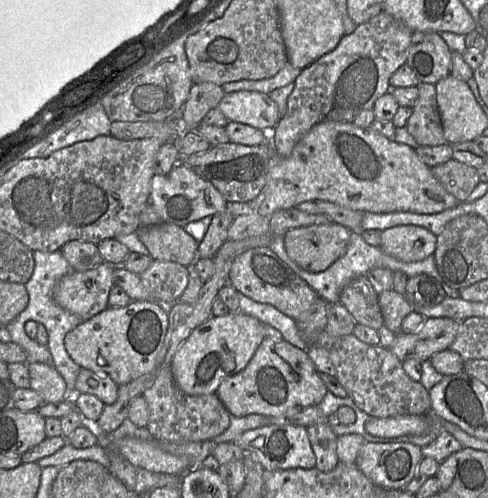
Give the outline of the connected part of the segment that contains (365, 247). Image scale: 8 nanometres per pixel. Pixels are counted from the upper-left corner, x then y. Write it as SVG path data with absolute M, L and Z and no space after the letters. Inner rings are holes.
M351 232L346 253L325 271L318 273L304 271L297 267L292 261L290 261L290 267L305 280L313 290L315 290L319 297L323 298L329 304L340 303L339 299L343 288L352 280L367 275L367 273L374 268L387 268L394 273L400 271L405 273L408 277L413 277L422 273L432 277L438 277L433 255L430 255L421 261L403 262L384 253L380 247L368 244L357 232Z

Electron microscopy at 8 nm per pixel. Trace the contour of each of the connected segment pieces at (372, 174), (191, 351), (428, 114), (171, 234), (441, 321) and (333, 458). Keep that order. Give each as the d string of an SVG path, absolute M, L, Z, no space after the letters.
M326 121L313 126L296 144L288 157L280 157L272 149L272 156L262 190L264 201L254 211L270 217L281 209L296 208L313 200L333 202L351 210L371 213L412 212L435 214L456 207L460 201L447 192L433 176L430 167L411 146L390 140L371 127L361 128L351 122Z
M241 311L211 316L190 333L173 356L171 371L174 380L185 394L214 394L225 378L247 366L264 338L264 324Z
M419 83L418 99L406 128L419 146L448 144L443 131L434 84Z
M162 223L140 227L136 233L153 260L189 266L198 257L199 243L182 227L175 224Z
M427 318L417 332L399 333L389 349L401 362L415 359L422 363L436 353L449 349L459 325L450 318Z
M330 423L315 424L307 427L308 438L316 457L315 468L329 472L339 461L337 456L337 438Z

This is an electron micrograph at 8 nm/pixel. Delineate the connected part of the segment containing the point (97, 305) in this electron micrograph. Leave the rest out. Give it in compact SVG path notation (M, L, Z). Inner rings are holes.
M104 261L93 269L67 274L58 281L53 297L67 311L90 319L109 307L114 270L115 266Z

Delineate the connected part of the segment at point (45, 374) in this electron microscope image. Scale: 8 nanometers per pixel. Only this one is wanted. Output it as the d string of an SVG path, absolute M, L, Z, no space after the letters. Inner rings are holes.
M28 363L30 388L37 391L44 403L63 401L69 395L65 381L53 365L45 363Z

